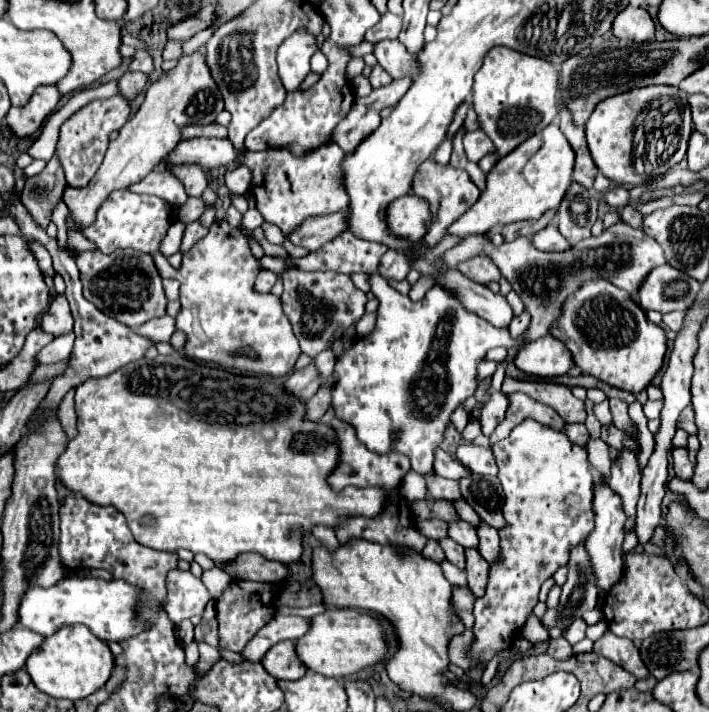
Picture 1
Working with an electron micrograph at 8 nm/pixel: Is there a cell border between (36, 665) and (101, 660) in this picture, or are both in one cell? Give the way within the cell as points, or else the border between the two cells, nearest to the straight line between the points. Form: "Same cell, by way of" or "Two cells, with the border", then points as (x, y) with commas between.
Same cell, by way of (73, 667)

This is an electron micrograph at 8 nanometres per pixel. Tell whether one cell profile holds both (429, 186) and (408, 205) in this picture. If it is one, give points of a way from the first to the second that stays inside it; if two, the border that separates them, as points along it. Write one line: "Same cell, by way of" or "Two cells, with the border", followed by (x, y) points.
Two cells, with the border (410, 193), (427, 200), (431, 209), (431, 226), (428, 227), (422, 241)

